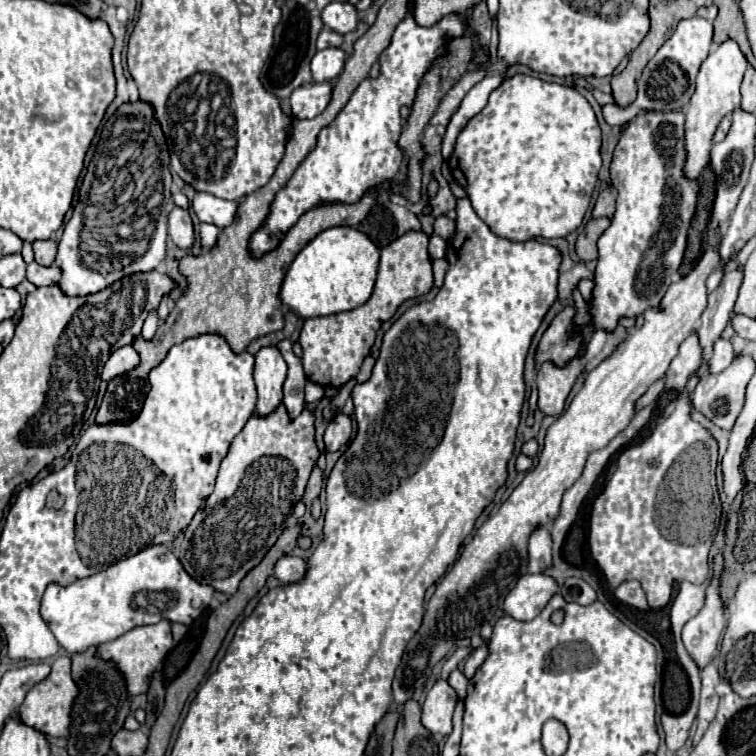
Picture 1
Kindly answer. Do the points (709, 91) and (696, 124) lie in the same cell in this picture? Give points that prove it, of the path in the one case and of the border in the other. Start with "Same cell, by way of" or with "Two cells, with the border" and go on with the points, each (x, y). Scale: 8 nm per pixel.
Same cell, by way of (708, 109)

